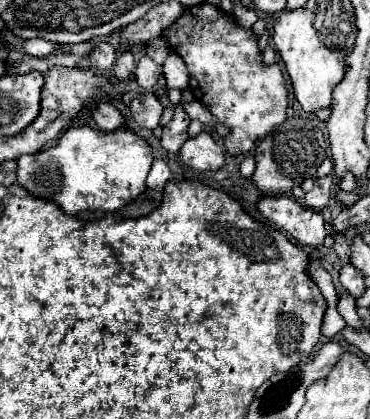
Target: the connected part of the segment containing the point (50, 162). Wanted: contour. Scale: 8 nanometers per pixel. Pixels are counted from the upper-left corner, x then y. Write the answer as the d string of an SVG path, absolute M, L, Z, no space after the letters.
M89 126L69 128L57 146L17 160L17 182L29 194L53 200L65 214L81 210L115 212L145 192L145 178L153 162L153 152L145 138L133 130L101 132Z

